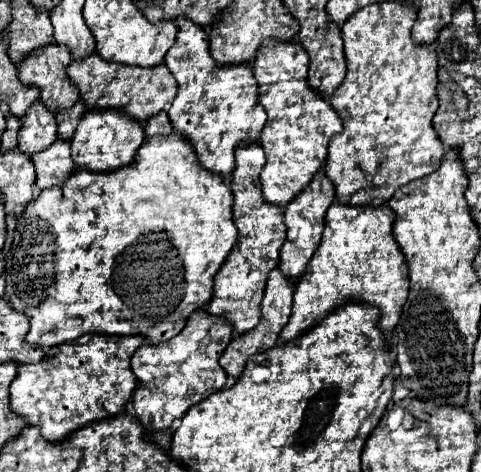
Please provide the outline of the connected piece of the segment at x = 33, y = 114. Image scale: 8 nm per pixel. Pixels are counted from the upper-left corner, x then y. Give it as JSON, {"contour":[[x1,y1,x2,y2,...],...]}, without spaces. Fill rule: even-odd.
{"contour":[[36,102,24,116,22,128,18,134,18,150,32,158,36,152,46,150,52,142,58,140,56,136,56,120,54,114,44,108,44,104]]}

